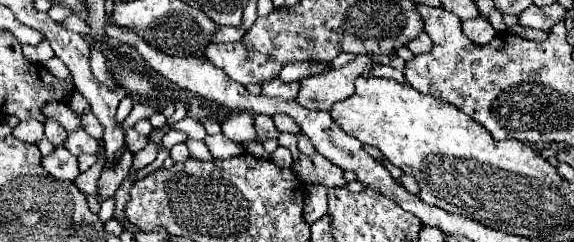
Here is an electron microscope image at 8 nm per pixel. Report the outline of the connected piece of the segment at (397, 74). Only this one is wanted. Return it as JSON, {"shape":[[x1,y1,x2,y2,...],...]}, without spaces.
{"shape":[[376,64,370,72,364,72,364,74,366,74,366,76,376,76,376,78,392,78,392,80,404,82,402,72,396,70,396,68,392,68,392,66,380,66,380,64]]}

